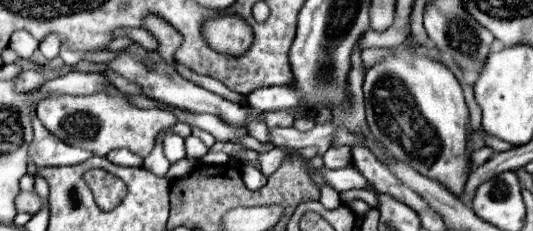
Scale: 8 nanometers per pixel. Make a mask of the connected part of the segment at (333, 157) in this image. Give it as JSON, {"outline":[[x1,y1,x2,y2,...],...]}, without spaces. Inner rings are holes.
{"outline":[[338,146,338,148,328,148,324,158,326,168,344,168,350,164,350,146]]}

